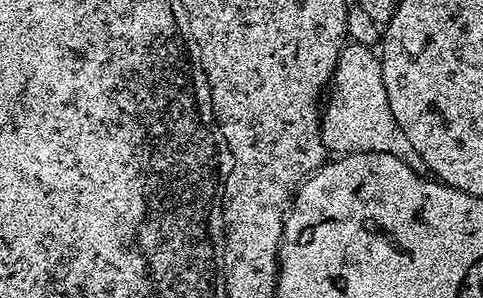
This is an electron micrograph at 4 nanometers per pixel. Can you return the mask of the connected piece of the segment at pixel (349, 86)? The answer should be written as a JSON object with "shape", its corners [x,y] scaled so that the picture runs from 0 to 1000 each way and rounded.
{"shape":[[[712,148],[698,198],[694,248],[685,255],[681,322],[665,366],[660,436],[679,517],[795,513],[830,534],[855,570],[878,564],[863,507],[855,507],[855,480],[847,480],[839,440],[830,440],[830,413],[822,413],[822,399],[814,399],[814,372],[805,372],[789,191],[770,154]]]}

